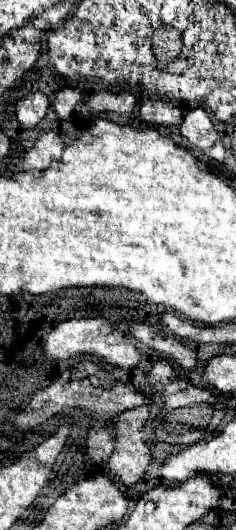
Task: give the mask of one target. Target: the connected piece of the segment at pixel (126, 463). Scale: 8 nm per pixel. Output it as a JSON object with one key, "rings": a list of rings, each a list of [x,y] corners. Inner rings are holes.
{"rings":[[[147,405],[129,409],[117,415],[117,419],[133,419],[133,423],[117,421],[117,431],[121,431],[121,437],[117,437],[115,451],[107,461],[107,473],[115,481],[127,487],[137,483],[145,475],[151,463],[151,451],[149,451],[147,433],[145,433],[147,417],[149,417]]]}

